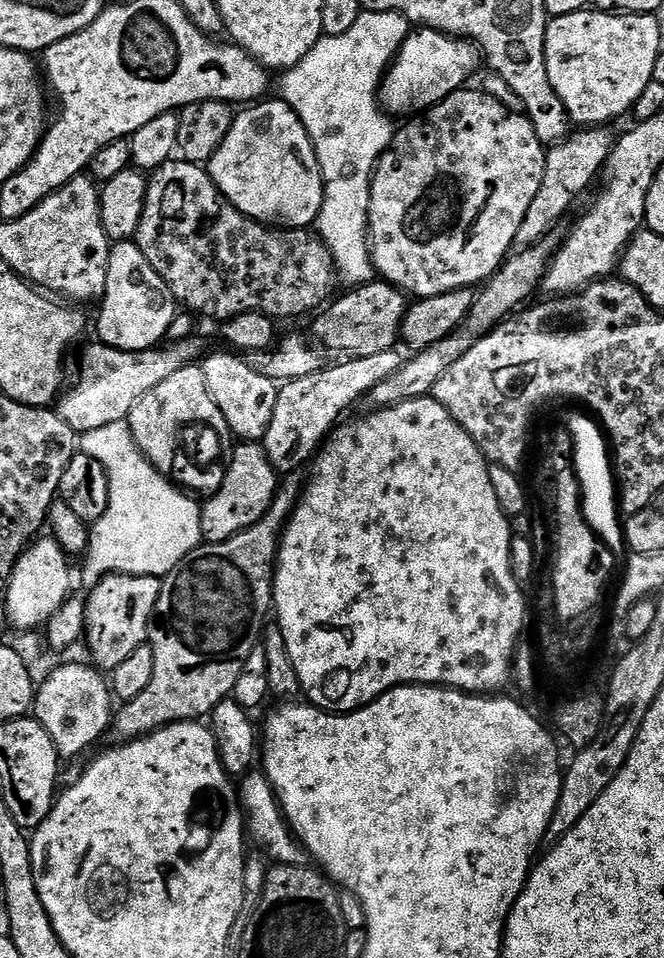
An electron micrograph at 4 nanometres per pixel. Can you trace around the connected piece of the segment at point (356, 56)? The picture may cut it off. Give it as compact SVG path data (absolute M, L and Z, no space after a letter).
M361 11L358 22L354 22L354 26L350 26L350 30L346 30L346 34L321 36L320 41L310 50L310 54L306 54L306 58L302 58L302 62L298 62L294 67L287 69L287 71L281 75L284 77L280 80L280 92L278 92L279 99L283 100L285 104L290 105L290 107L298 114L298 118L302 122L302 126L310 138L310 142L314 146L316 157L320 163L320 173L324 179L324 201L322 202L322 210L320 211L320 217L316 220L315 227L318 229L318 235L321 242L325 244L328 248L328 253L332 255L332 266L335 275L338 277L339 283L341 280L342 283L348 284L344 286L359 286L366 284L369 283L374 276L372 250L368 243L368 207L370 206L372 171L376 169L376 163L380 160L382 153L392 145L392 133L394 131L393 121L386 115L378 99L378 93L384 79L384 74L388 71L392 61L396 59L396 53L399 52L400 47L404 45L404 39L407 38L409 31L410 25L408 19L402 14L398 14L397 12Z

